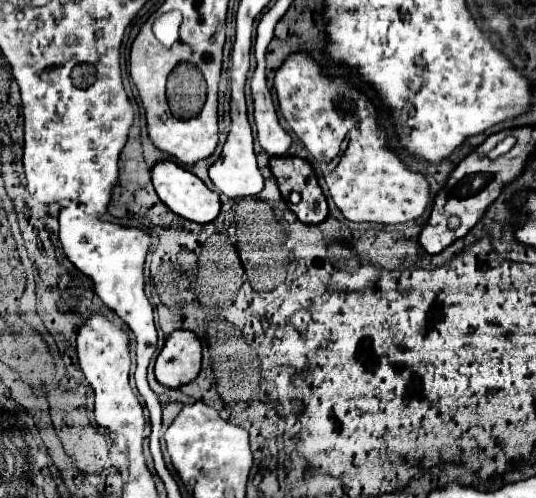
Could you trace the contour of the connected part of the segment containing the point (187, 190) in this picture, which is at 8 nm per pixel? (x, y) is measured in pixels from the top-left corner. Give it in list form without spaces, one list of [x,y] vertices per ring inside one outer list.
[[[157,161],[155,167],[151,169],[151,175],[153,175],[153,185],[155,185],[159,199],[183,219],[189,219],[195,223],[209,223],[219,215],[219,209],[221,209],[219,195],[209,191],[209,187],[191,171],[179,167],[173,161]]]

